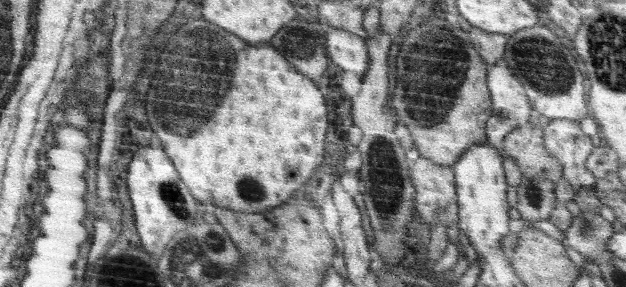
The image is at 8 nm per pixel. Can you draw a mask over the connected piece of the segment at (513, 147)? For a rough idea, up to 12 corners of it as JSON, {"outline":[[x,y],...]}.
{"outline":[[529,122],[504,138],[505,156],[522,174],[556,184],[562,164]]}

